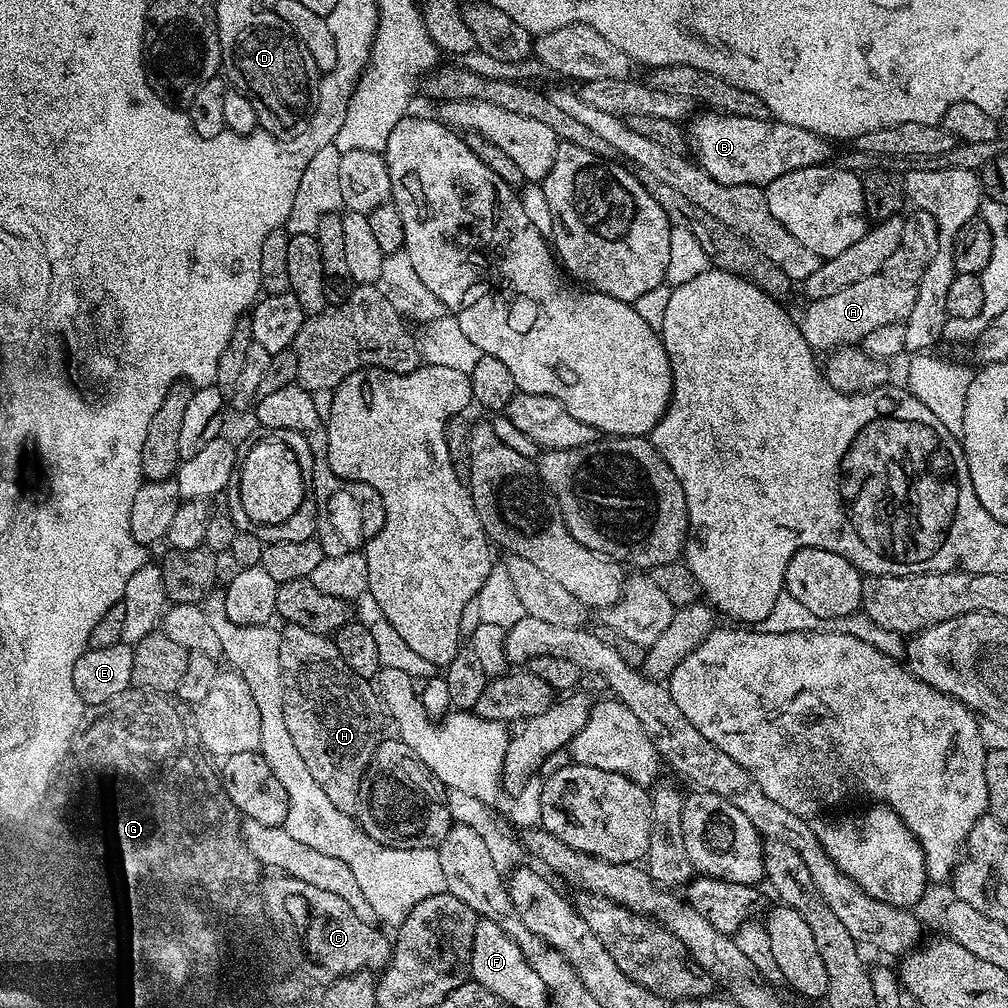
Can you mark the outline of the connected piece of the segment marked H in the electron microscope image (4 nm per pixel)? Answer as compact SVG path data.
M284 624L279 633L278 666L282 670L286 730L290 730L302 762L330 802L338 810L353 813L361 788L358 776L367 770L382 739L382 703L377 689L342 662L335 639L293 624Z

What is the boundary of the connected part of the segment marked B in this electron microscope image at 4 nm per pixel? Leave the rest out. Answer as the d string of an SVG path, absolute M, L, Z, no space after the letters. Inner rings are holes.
M711 110L701 111L693 115L686 124L686 140L692 146L691 155L700 169L714 182L726 186L746 186L754 184L767 186L774 178L782 178L782 174L790 174L794 170L802 170L819 164L827 165L832 156L833 141L826 136L819 136L810 130L802 130L802 126L790 126L786 122L769 118L746 118L745 116L725 116L723 112Z

